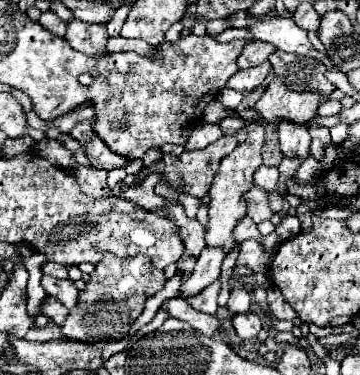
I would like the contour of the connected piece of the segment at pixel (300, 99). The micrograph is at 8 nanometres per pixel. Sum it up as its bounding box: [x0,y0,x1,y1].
[255,78,323,124]

